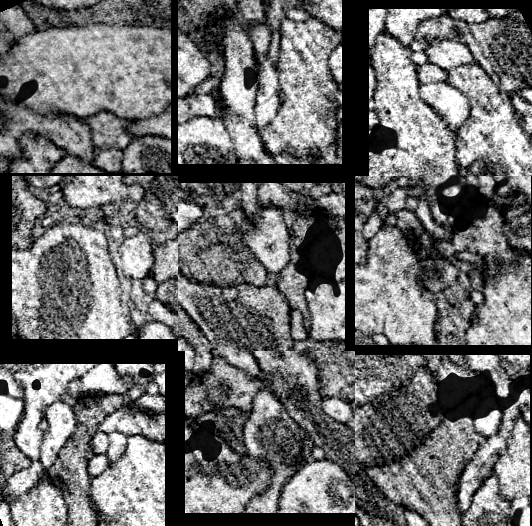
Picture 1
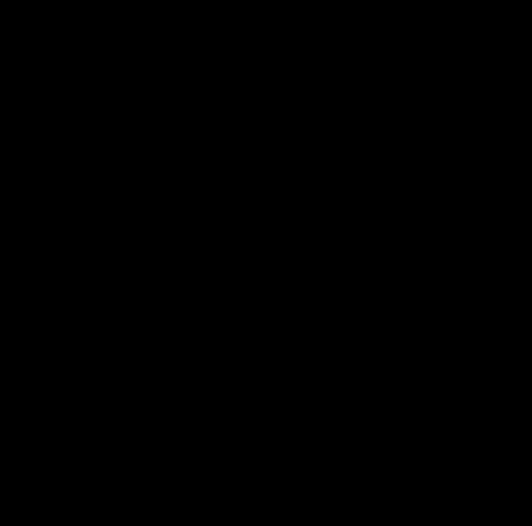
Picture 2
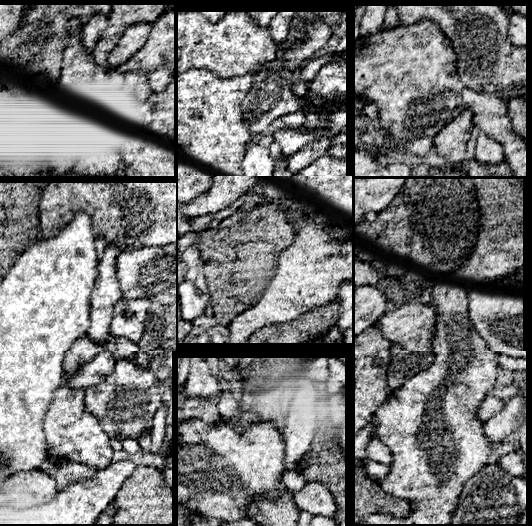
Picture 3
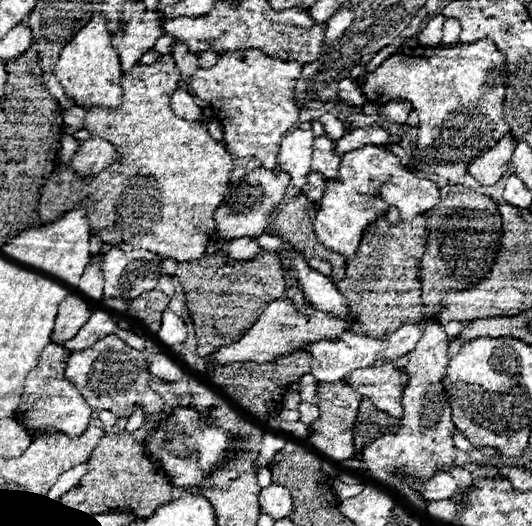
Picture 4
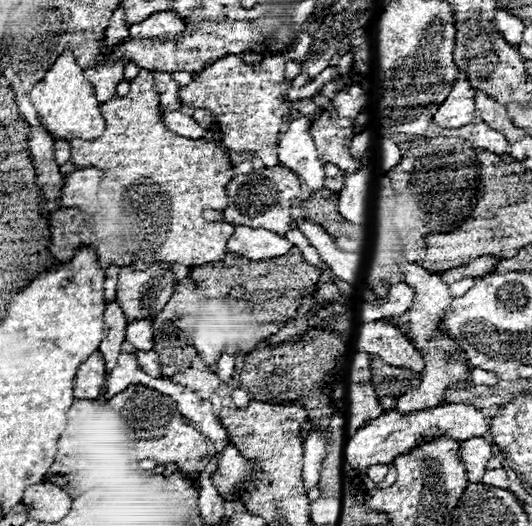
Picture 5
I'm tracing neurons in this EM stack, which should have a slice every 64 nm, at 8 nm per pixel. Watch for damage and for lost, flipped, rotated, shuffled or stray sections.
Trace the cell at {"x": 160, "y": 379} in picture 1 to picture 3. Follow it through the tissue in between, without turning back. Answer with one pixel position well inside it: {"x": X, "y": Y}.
{"x": 317, "y": 369}

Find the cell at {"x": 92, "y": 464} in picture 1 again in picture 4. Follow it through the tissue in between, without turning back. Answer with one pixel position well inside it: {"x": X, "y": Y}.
{"x": 343, "y": 491}

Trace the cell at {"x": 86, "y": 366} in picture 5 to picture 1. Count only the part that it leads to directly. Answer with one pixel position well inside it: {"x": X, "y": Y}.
{"x": 107, "y": 132}

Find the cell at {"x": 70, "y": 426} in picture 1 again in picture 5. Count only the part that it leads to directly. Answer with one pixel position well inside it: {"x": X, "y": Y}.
{"x": 325, "y": 511}

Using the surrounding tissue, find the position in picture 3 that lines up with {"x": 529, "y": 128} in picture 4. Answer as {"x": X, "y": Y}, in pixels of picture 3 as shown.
{"x": 490, "y": 87}

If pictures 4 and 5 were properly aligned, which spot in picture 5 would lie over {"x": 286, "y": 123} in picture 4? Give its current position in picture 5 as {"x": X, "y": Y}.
{"x": 280, "y": 116}

